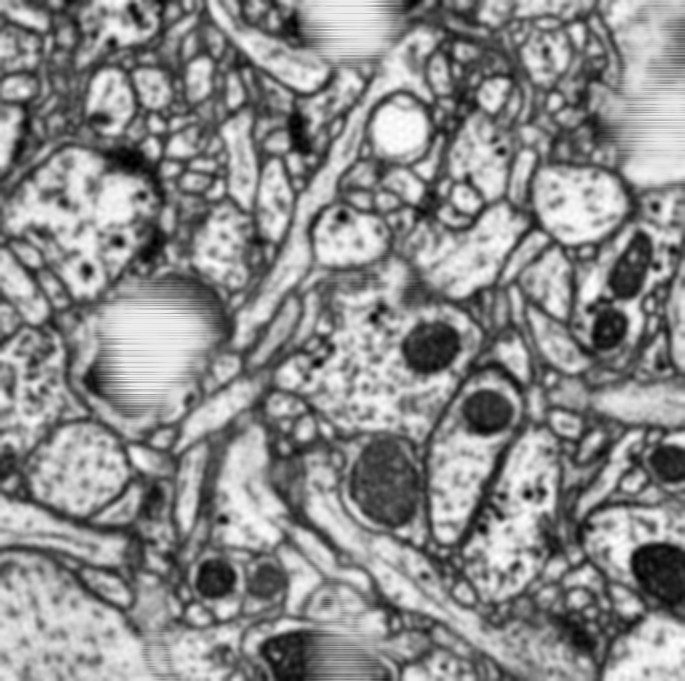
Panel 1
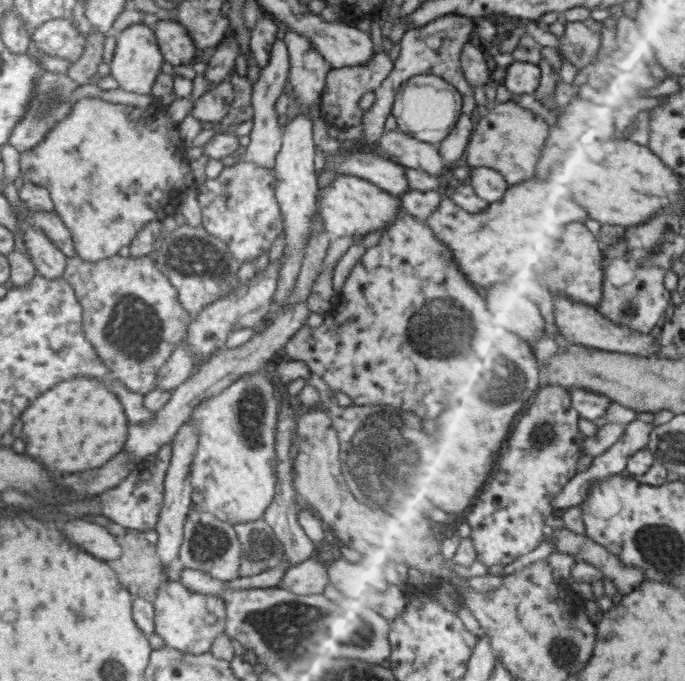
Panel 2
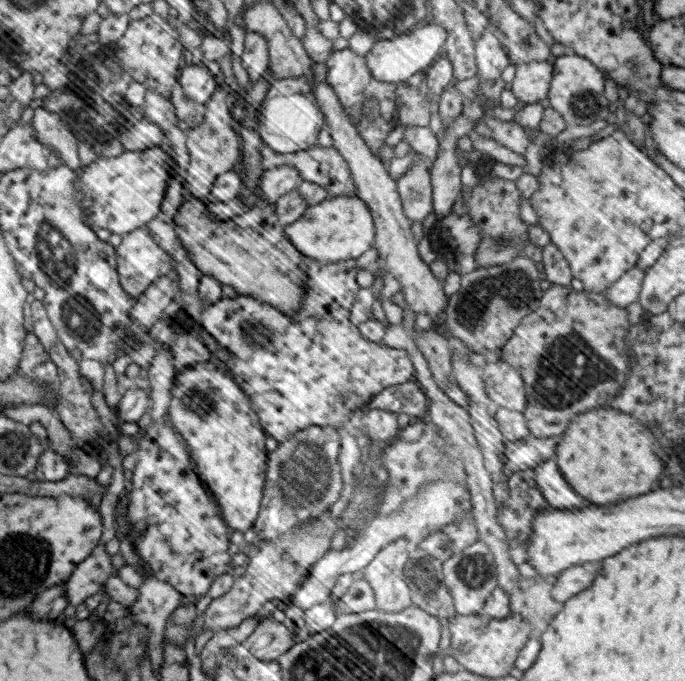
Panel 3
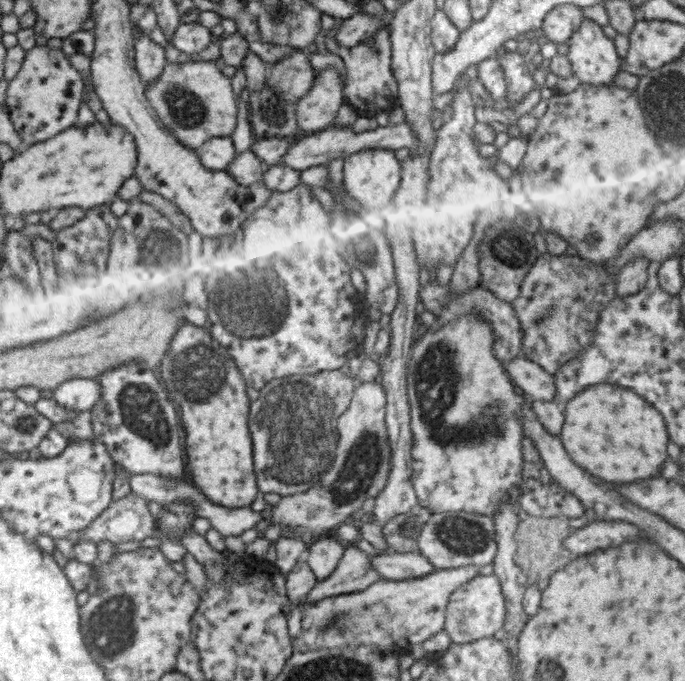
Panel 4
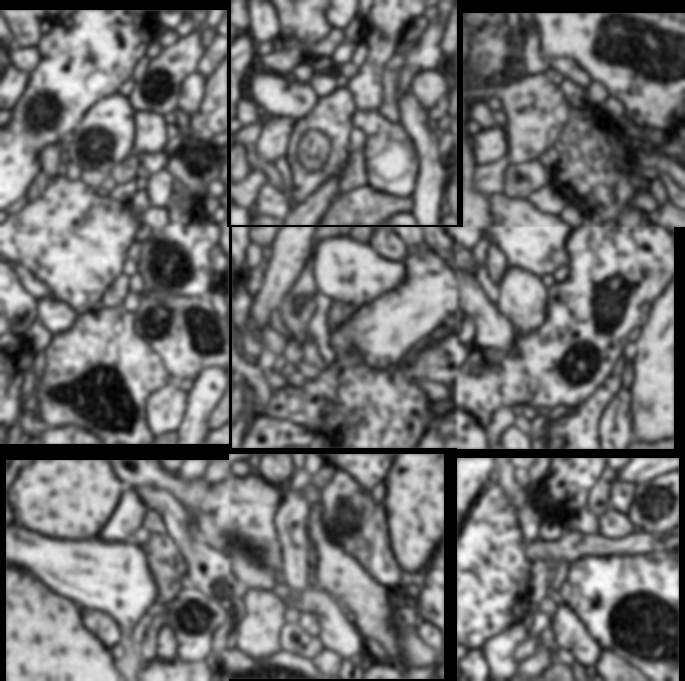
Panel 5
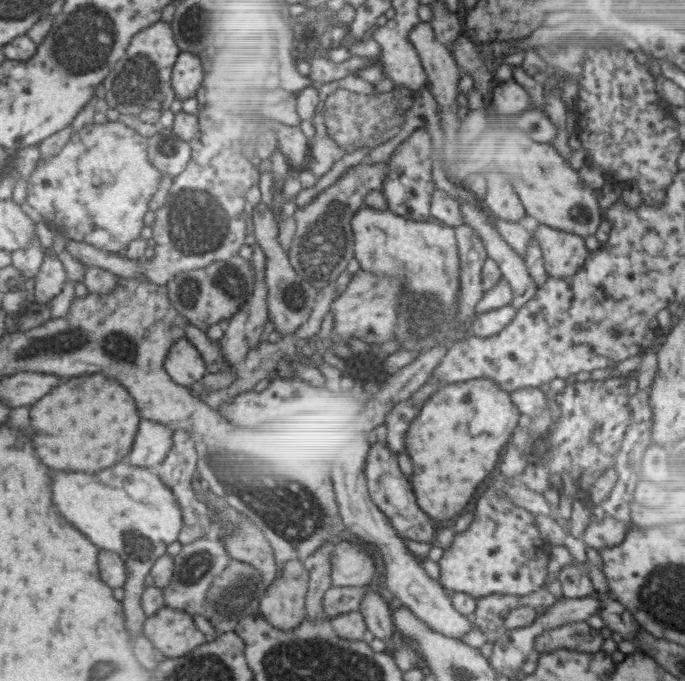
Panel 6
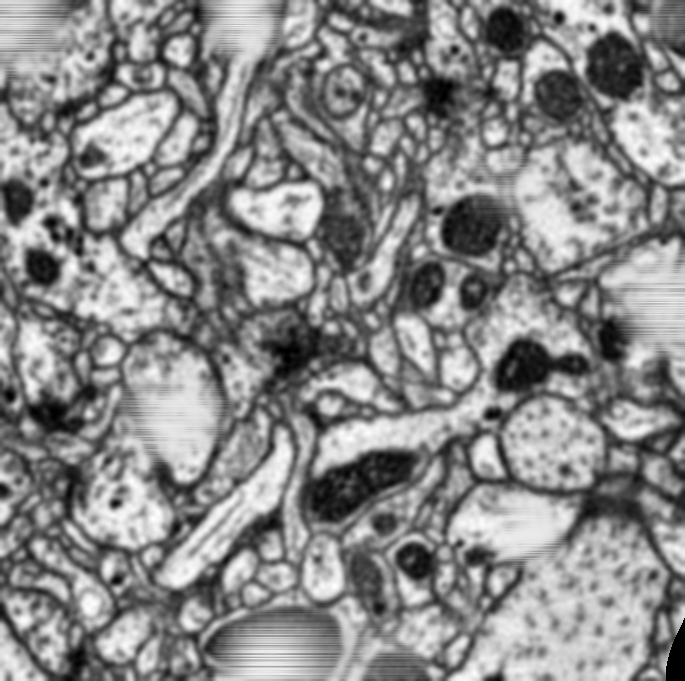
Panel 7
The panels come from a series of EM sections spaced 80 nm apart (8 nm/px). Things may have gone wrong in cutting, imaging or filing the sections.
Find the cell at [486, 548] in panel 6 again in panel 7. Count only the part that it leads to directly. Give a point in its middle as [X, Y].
[117, 499]

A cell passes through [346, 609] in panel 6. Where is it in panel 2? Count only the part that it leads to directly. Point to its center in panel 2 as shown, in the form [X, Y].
[308, 578]

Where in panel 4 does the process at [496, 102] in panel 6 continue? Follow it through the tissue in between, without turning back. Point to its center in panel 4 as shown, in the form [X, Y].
[193, 38]

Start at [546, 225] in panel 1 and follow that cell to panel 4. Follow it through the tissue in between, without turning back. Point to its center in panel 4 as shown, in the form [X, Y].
[85, 167]

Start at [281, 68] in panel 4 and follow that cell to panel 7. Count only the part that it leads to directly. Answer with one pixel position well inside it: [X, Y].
[265, 96]

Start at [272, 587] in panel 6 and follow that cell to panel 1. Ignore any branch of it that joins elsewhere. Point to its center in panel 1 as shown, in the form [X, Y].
[303, 579]

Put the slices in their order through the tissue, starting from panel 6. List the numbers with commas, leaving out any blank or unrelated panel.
6, 7, 5, 3, 1, 2, 4

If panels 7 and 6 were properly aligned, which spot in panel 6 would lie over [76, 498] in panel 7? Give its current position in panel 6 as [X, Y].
[544, 555]

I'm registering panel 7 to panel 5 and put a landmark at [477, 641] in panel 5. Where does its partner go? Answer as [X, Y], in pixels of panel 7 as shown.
[114, 547]

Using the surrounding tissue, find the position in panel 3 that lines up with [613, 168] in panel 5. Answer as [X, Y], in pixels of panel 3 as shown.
[74, 104]

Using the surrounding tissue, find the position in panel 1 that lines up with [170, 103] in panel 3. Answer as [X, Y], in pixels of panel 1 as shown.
[518, 115]

